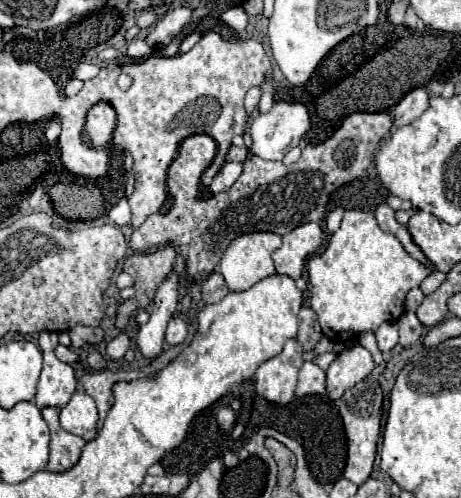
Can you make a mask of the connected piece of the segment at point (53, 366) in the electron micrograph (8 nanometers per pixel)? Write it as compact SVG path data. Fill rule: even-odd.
M44 331L38 337L38 344L42 349L43 367L38 381L38 391L34 403L38 409L44 407L58 407L62 409L68 405L72 393L76 391L76 375L68 363L56 359L54 350L58 347L58 333Z

